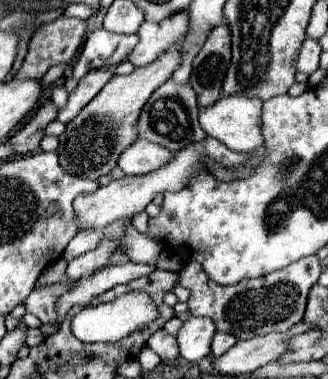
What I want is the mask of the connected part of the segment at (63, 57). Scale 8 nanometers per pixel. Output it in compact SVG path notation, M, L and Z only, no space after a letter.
M60 16L54 22L42 24L30 44L26 58L22 62L16 78L36 78L40 80L50 66L60 62L70 62L72 56L84 42L86 22L78 18Z

